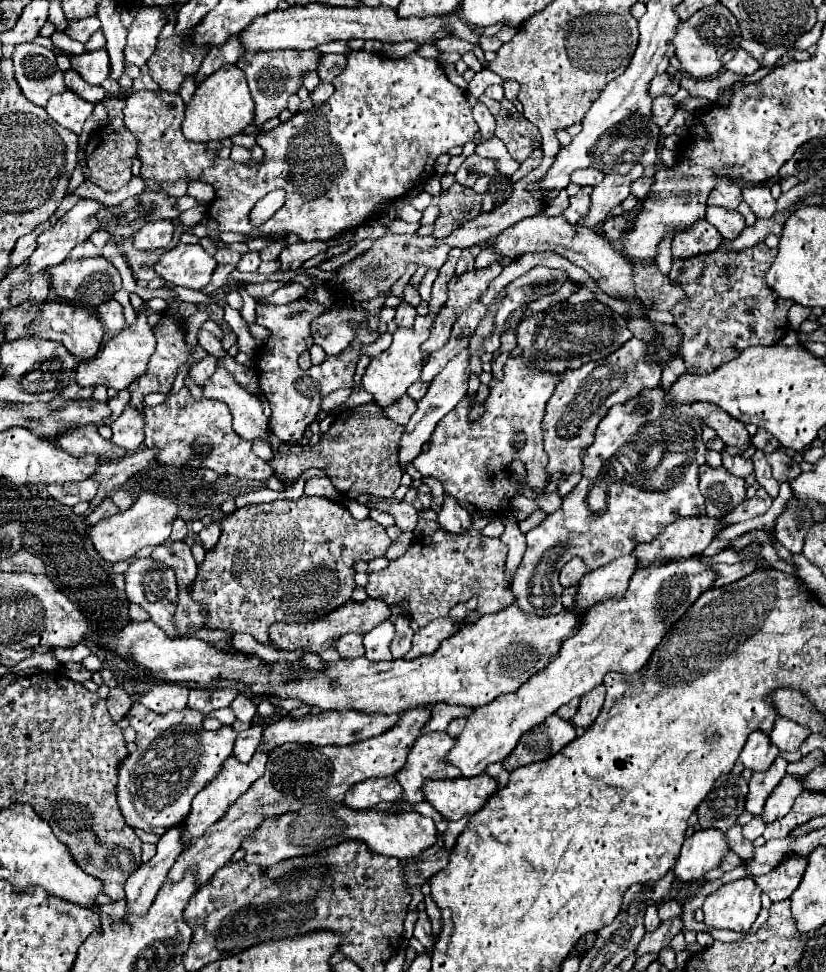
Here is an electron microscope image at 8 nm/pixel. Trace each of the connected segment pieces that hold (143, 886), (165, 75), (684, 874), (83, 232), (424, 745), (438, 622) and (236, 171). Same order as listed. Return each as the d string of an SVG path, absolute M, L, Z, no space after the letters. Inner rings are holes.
M179 827L169 829L157 843L157 853L151 861L143 863L125 883L125 901L127 901L127 917L139 915L145 917L147 909L151 907L155 895L159 893L167 871L175 863L177 855L183 851L179 845Z
M169 13L169 25L163 27L163 33L159 33L159 43L153 53L153 57L147 61L149 75L153 81L167 93L179 93L179 87L187 75L195 75L203 57L199 53L207 49L179 49L179 41L183 41L181 35L175 35L173 31L173 15ZM171 41L175 47L171 47Z
M699 829L683 843L681 857L673 867L675 877L681 881L699 881L711 869L717 869L727 853L729 843L725 833L719 829Z
M81 199L81 201L79 201L71 211L67 211L49 231L45 231L45 233L41 233L41 235L37 237L37 249L35 249L35 253L29 257L29 267L27 267L27 271L29 271L29 273L37 273L37 271L41 271L41 269L45 269L45 267L53 267L53 265L63 263L63 261L67 259L69 251L71 251L75 245L79 245L79 243L83 243L83 241L89 241L89 237L91 237L95 231L101 229L101 221L95 217L101 209L105 209L105 205L101 205L99 201Z
M447 731L423 733L409 751L405 767L395 775L403 787L401 801L423 801L421 785L425 779L455 779L461 777L461 771L451 765L445 757L455 745L455 737Z
M471 597L469 601L465 603L459 603L455 605L447 617L439 617L435 621L431 621L427 627L421 627L415 637L413 637L413 647L411 651L405 655L407 659L415 659L415 657L421 657L421 655L431 655L439 649L441 641L455 635L465 623L467 615L471 611L477 609L477 597Z
M351 51L347 55L347 69L335 77L333 81L335 85L335 93L323 103L323 105L317 105L309 111L299 111L295 113L289 121L277 125L275 129L271 131L263 131L257 135L257 145L261 145L265 149L265 159L261 163L257 161L247 161L247 163L235 163L231 159L221 159L217 157L213 167L205 169L203 175L201 175L201 181L207 181L215 187L215 199L211 201L209 205L209 217L217 219L219 221L219 231L233 231L233 233L241 233L241 235L247 235L247 237L259 237L259 235L275 235L275 233L295 233L299 235L303 241L315 241L315 239L335 239L339 237L341 233L345 231L351 231L359 225L363 225L369 217L377 217L377 213L383 209L383 205L389 205L393 203L395 199L407 195L411 189L423 185L429 177L435 175L435 161L441 153L447 153L451 147L461 147L469 141L475 139L475 133L477 133L477 125L475 125L475 119L471 117L471 105L467 103L467 95L463 89L459 89L457 85L453 85L443 67L435 61L435 59L423 59L419 57L417 53L409 55L409 57L403 57L403 59L389 59L389 57L379 57L377 53L365 53L365 51ZM273 189L285 189L287 191L287 199L285 199L285 205L263 225L259 227L251 227L249 223L249 213L253 209L253 205L263 199L269 191Z

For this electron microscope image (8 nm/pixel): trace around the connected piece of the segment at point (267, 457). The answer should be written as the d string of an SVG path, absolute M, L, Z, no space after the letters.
M257 440L253 442L253 452L259 458L264 461L271 461L273 459L274 453L270 446L268 446L269 442L265 440Z

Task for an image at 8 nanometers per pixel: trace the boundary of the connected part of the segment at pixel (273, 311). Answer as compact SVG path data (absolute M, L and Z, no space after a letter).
M305 299L291 301L287 305L257 305L257 321L259 325L267 327L271 331L269 341L257 351L257 373L259 373L259 387L263 389L265 397L269 399L271 405L271 419L269 427L273 435L283 441L299 441L309 423L317 419L321 413L321 401L329 393L341 389L341 387L353 387L353 375L355 375L355 365L361 355L361 345L371 343L373 337L369 335L367 327L357 329L355 341L339 355L327 357L321 365L313 365L307 371L301 371L298 365L300 355L313 345L313 338L309 333L309 323L311 319L317 317L317 313L327 311L327 307L319 303L309 303Z

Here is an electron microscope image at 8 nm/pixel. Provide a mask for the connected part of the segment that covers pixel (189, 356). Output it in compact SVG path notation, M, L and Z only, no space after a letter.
M167 311L159 313L159 317L161 317L161 321L153 327L155 337L157 337L157 347L155 347L155 353L153 353L151 359L149 359L149 367L147 367L145 375L141 375L139 379L135 379L135 381L127 387L127 391L129 391L129 395L131 395L129 405L131 405L131 407L137 407L137 409L141 407L143 397L145 397L147 393L169 393L169 389L173 387L173 381L175 381L175 377L177 377L177 371L179 371L179 367L181 367L183 363L195 365L195 363L199 363L201 359L205 359L205 357L209 355L201 345L195 345L195 349L187 349L187 331L185 331L185 325L183 325L181 319L175 319L175 317L169 315Z

